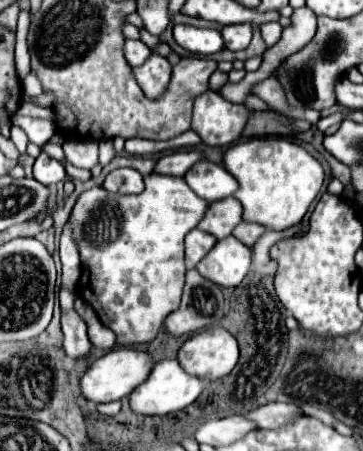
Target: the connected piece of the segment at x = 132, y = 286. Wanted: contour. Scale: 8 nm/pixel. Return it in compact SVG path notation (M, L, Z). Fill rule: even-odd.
M152 173L144 177L144 183L146 189L138 195L110 195L108 191L100 191L100 187L92 187L78 197L70 213L72 237L78 245L82 263L82 277L78 283L80 297L92 305L100 321L114 331L118 347L152 341L164 319L180 305L186 273L184 237L200 223L204 209L208 207L208 203L200 199L182 177ZM110 209L116 219L116 229L110 227Z

